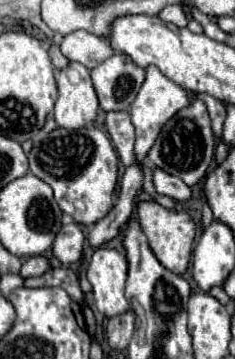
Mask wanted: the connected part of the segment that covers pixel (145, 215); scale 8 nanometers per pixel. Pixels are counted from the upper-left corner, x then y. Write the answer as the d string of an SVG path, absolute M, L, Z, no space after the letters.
M141 202L137 206L137 216L139 216L139 224L149 240L149 246L153 250L153 254L157 256L157 260L171 272L175 274L183 274L189 266L191 260L191 252L193 252L193 240L195 240L195 222L187 212L175 212L175 210L167 210L161 204L155 202Z

